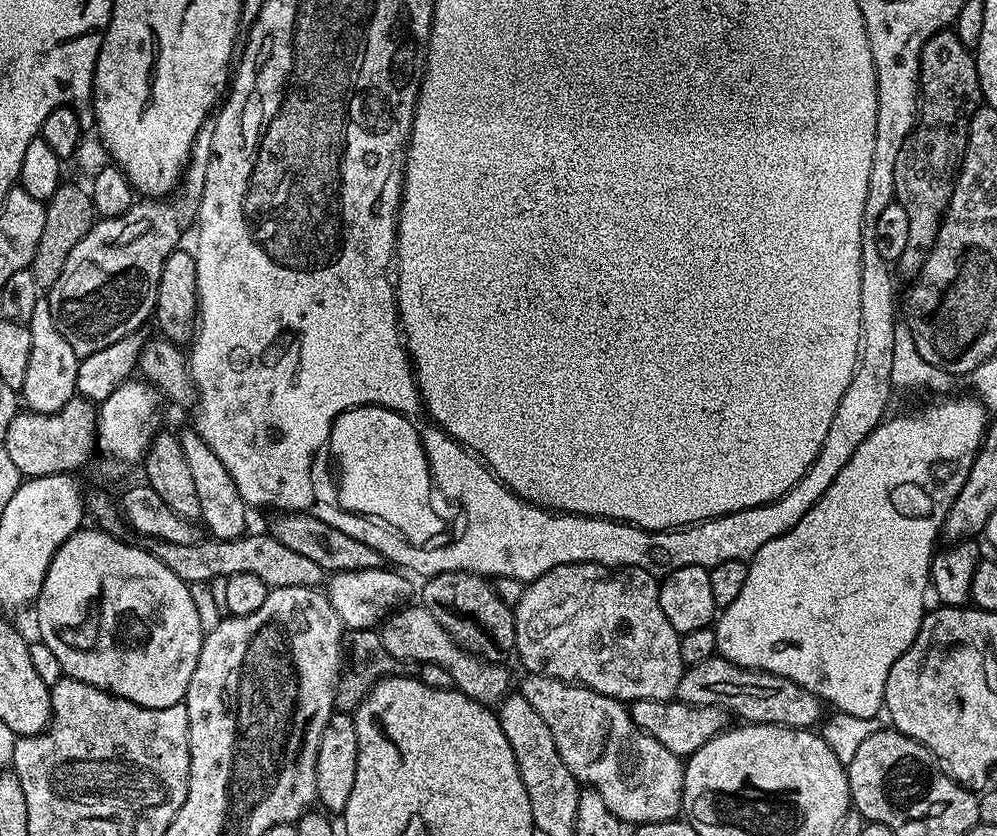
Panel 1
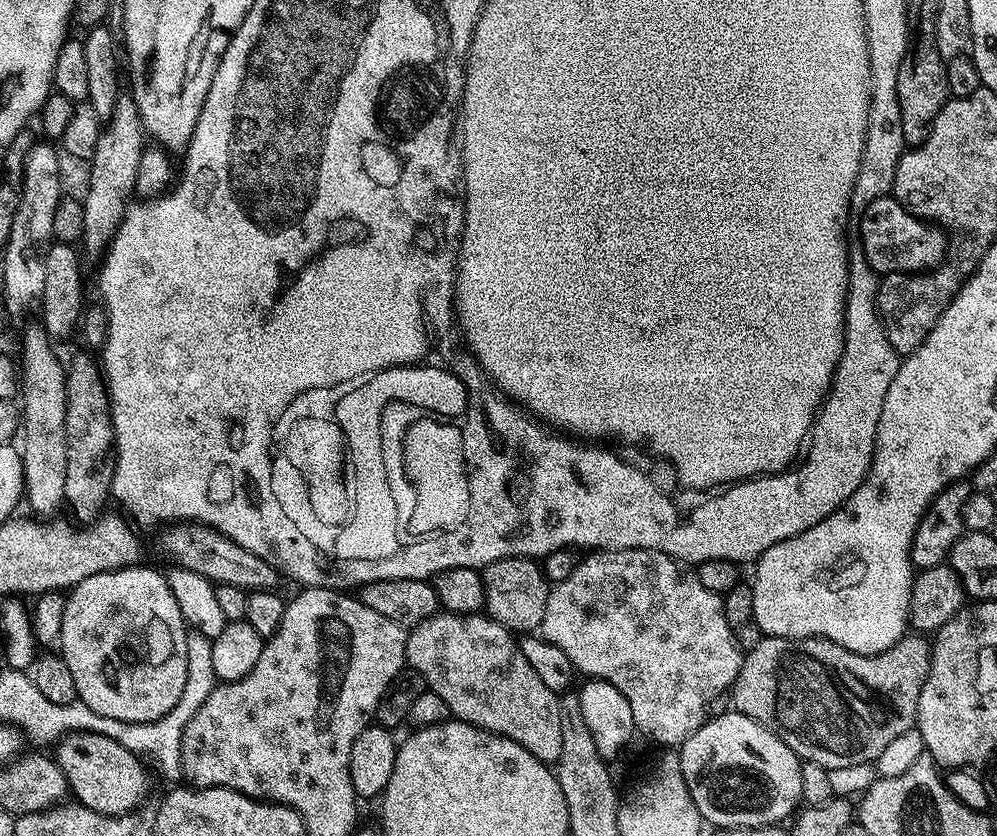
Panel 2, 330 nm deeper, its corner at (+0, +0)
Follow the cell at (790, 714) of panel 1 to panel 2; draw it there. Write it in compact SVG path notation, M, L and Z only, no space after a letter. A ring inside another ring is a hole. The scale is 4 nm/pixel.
M905 634L894 646L890 646L890 650L879 652L873 656L863 656L862 654L854 654L850 650L838 646L838 642L830 642L826 638L818 638L817 636L814 638L802 638L801 640L765 636L764 639L758 642L758 646L747 649L744 652L744 661L740 667L740 673L730 689L730 697L732 696L731 707L735 711L746 714L750 718L754 718L758 723L773 729L776 736L782 738L782 742L786 742L786 746L790 746L790 750L794 750L794 754L799 756L801 761L809 764L817 764L818 766L829 769L841 768L842 766L858 766L858 762L870 764L879 761L879 756L899 736L904 736L908 731L910 733L913 731L916 722L919 695L922 694L922 686L928 677L933 655L933 645L928 640L927 642L924 640L927 639L920 634Z

